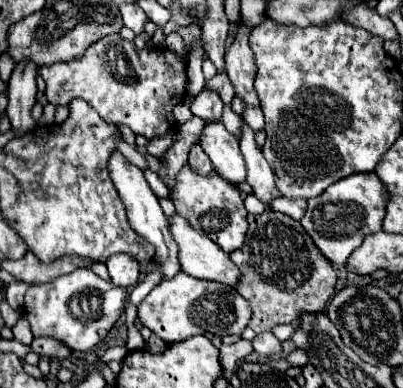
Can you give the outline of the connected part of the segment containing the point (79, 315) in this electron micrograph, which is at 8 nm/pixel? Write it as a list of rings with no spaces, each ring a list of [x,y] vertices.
[[[80,268],[46,284],[32,284],[26,292],[24,316],[36,338],[48,336],[66,344],[74,352],[88,352],[108,336],[124,312],[126,296],[128,292],[124,288],[116,288],[110,280],[100,278],[88,268]]]

